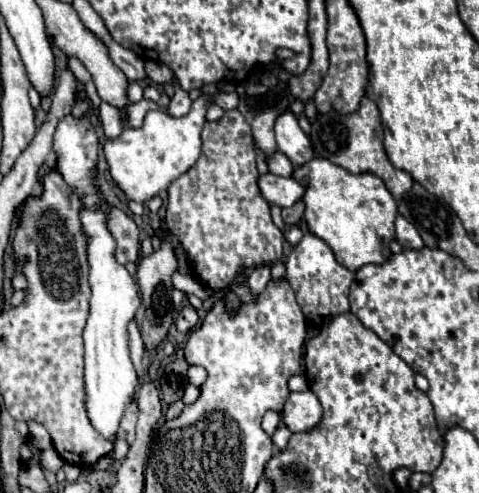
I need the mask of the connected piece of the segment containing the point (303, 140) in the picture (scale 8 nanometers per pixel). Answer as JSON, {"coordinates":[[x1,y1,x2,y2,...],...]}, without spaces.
{"coordinates":[[285,111,275,121,275,137,277,137,279,151,285,153,295,167,299,167,303,163,309,163,313,159,311,141,303,133,297,117,291,111]]}

